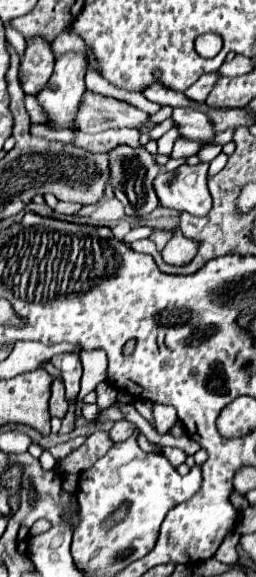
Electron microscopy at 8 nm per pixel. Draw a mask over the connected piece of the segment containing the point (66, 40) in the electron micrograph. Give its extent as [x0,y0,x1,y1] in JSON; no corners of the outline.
[53,28,85,56]

